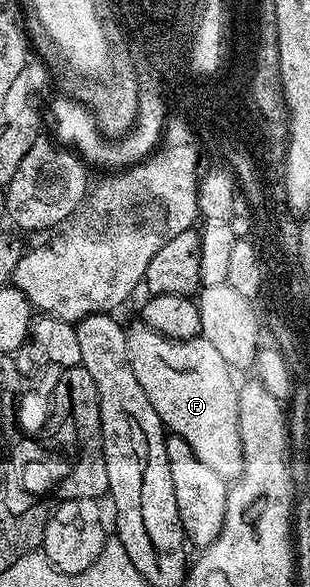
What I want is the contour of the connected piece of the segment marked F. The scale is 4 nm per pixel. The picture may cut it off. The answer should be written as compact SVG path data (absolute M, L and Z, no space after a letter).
M141 321L128 324L127 338L131 369L162 423L195 449L199 461L215 469L225 480L236 480L245 466L245 454L239 429L239 387L229 376L229 363L203 337L174 341Z

